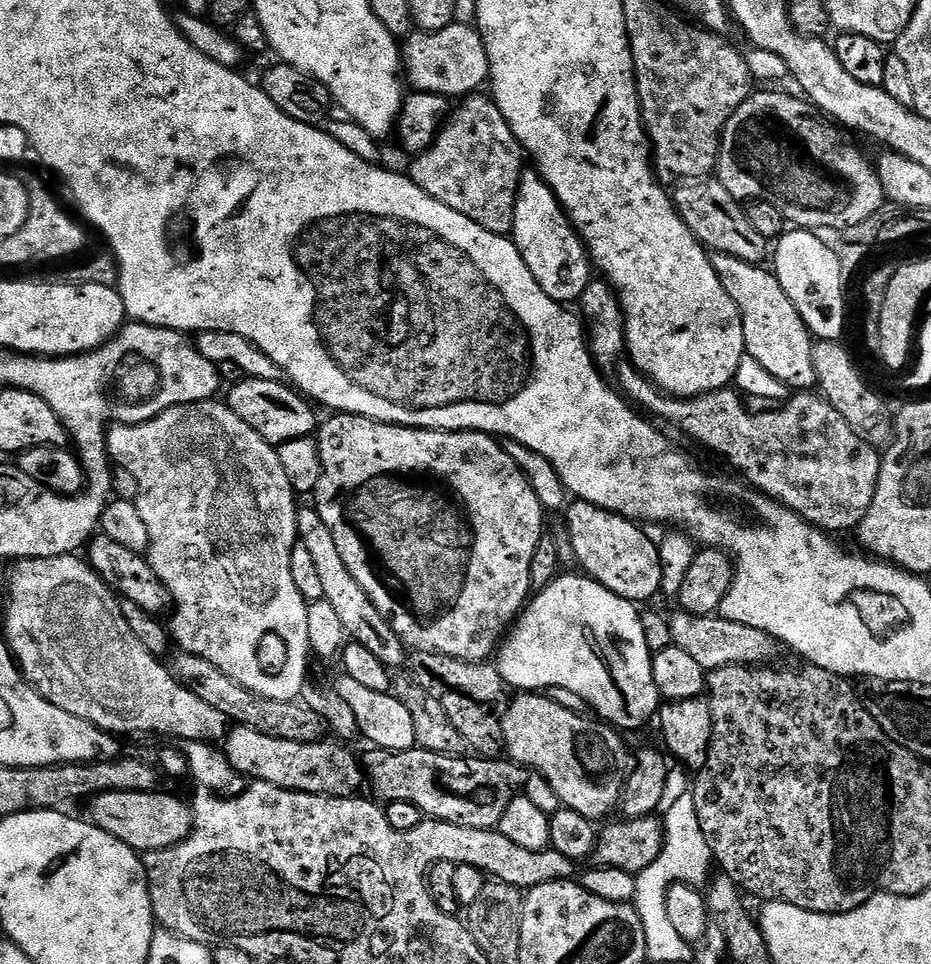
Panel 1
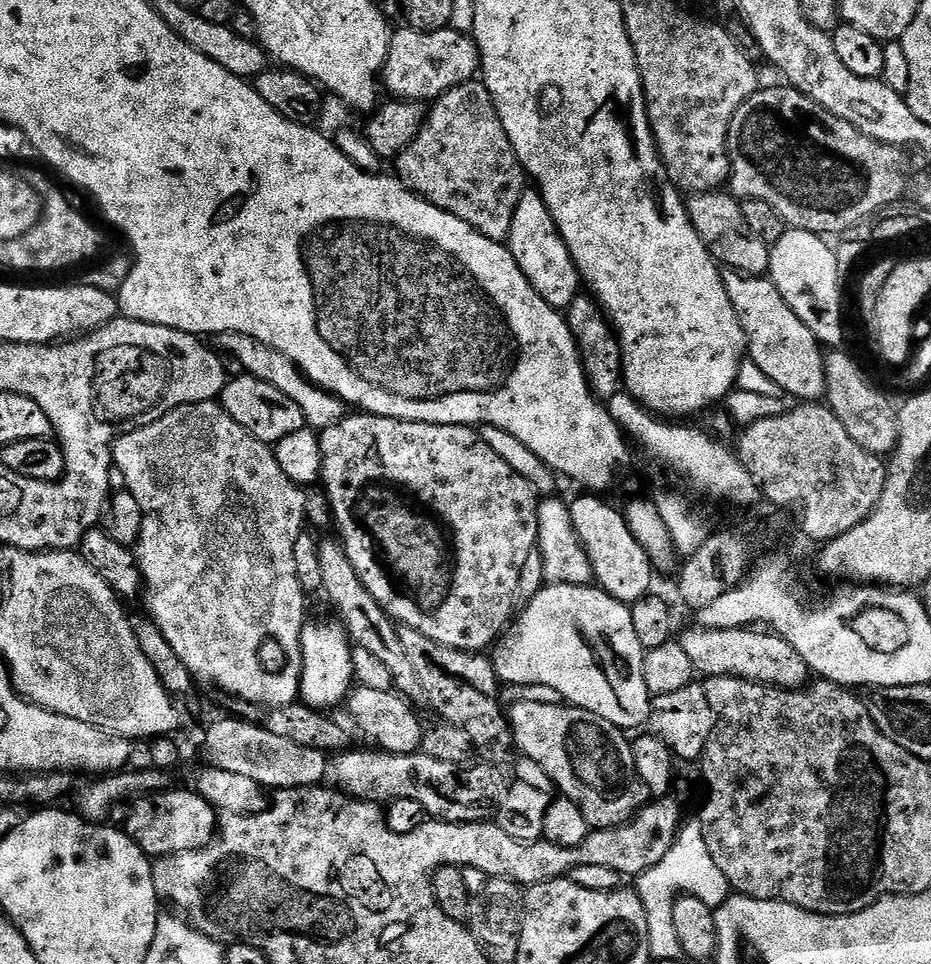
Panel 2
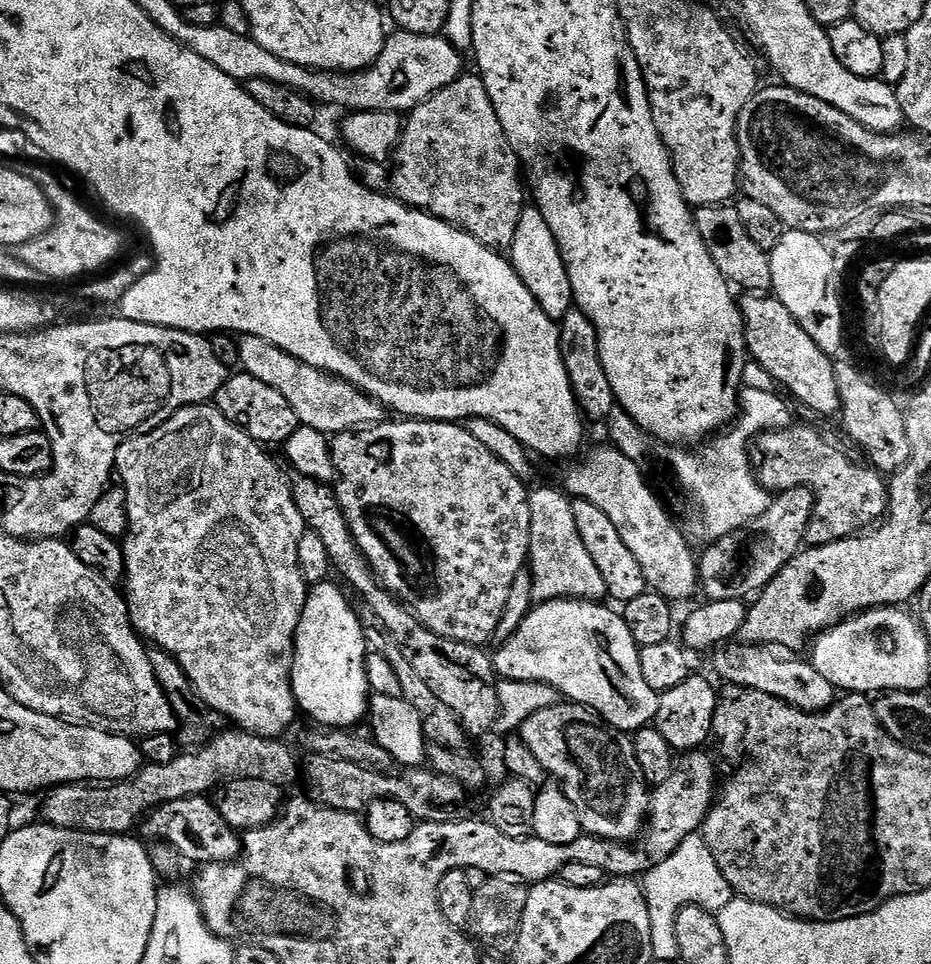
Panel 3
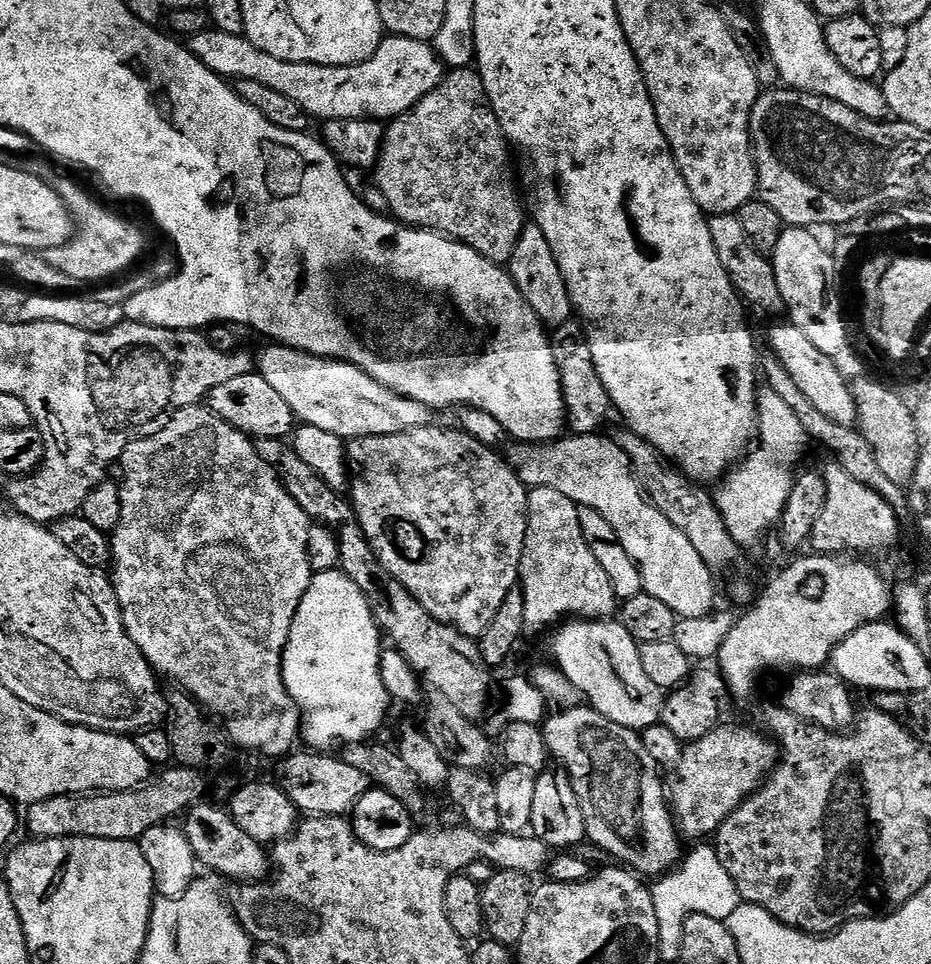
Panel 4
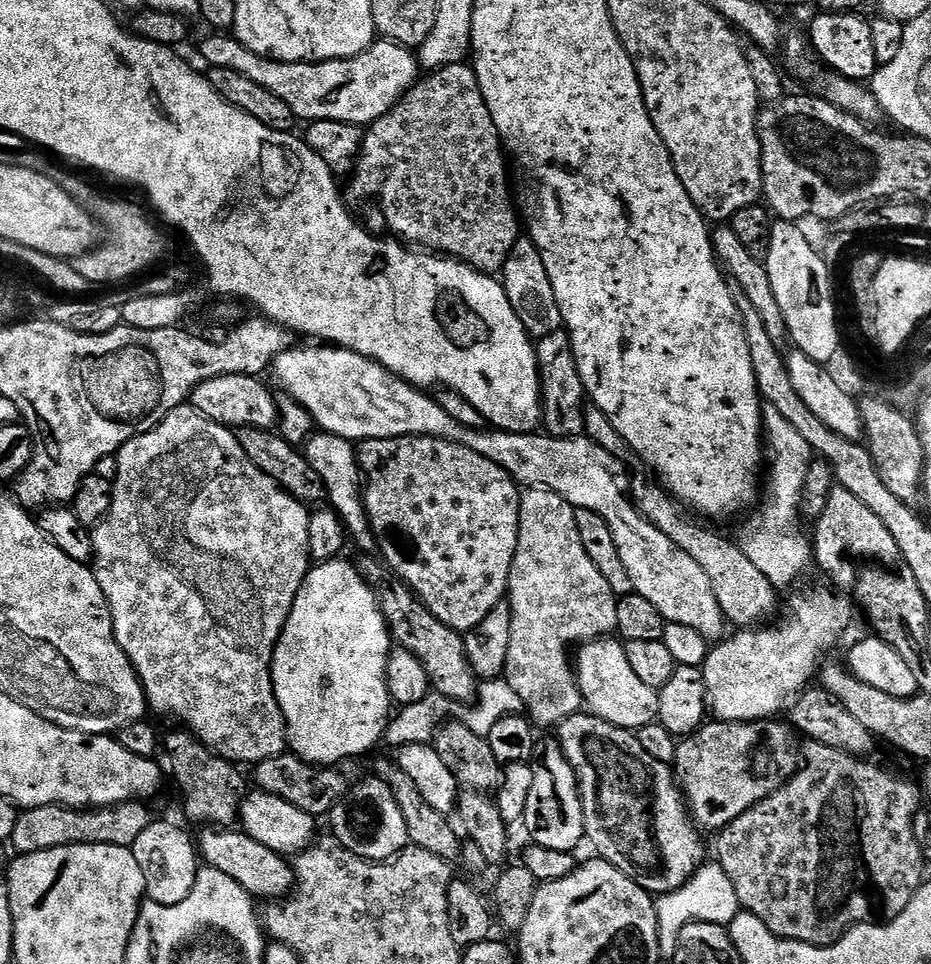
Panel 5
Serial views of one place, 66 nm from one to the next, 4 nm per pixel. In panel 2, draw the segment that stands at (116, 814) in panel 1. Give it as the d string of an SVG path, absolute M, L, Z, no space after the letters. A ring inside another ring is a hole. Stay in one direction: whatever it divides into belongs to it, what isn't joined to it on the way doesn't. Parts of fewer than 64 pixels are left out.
M174 788L141 796L127 805L128 817L125 818L124 824L122 823L122 831L150 858L173 856L176 852L204 848L213 840L218 831L218 813L211 804L206 803L194 790L188 789L187 792L184 788Z

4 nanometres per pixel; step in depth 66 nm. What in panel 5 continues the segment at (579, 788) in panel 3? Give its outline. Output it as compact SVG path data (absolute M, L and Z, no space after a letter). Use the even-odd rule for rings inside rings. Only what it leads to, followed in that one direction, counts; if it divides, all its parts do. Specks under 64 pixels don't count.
M581 710L558 726L560 749L566 754L580 784L584 804L584 830L587 843L596 847L595 855L609 860L647 892L673 892L690 879L705 863L701 829L694 823L672 764L658 762L638 742L636 732L614 726L601 716Z

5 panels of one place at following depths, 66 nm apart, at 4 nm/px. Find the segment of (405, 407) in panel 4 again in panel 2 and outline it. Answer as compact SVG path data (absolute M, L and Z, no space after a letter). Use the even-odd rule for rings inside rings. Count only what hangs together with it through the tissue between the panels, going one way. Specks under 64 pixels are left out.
M219 332L214 338L214 344L223 355L238 358L238 362L242 362L247 375L258 378L262 382L270 382L270 386L282 390L282 394L286 394L286 398L298 402L298 410L302 410L305 425L309 429L323 430L344 419L346 415L344 401L338 399L334 393L327 392L326 389L319 388L316 384L311 384L296 364L290 362L290 358L286 358L286 354L274 350L274 346L266 346L266 342L258 342L258 338L250 338L246 334L237 332Z

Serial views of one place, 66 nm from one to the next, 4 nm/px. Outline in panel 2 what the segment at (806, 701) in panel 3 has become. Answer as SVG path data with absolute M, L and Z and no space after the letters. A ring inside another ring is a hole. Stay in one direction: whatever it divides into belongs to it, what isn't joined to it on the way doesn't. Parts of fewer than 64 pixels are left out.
M699 626L691 627L686 629L681 636L679 633L678 643L682 646L682 650L686 650L693 669L699 675L701 672L704 678L737 676L739 680L753 680L759 684L772 684L776 688L802 688L809 683L810 669L806 658L802 658L802 654L798 654L798 650L794 650L794 646L790 646L790 642L786 642L771 630L757 630L752 626L727 628L726 630L714 630L713 628L701 628Z

